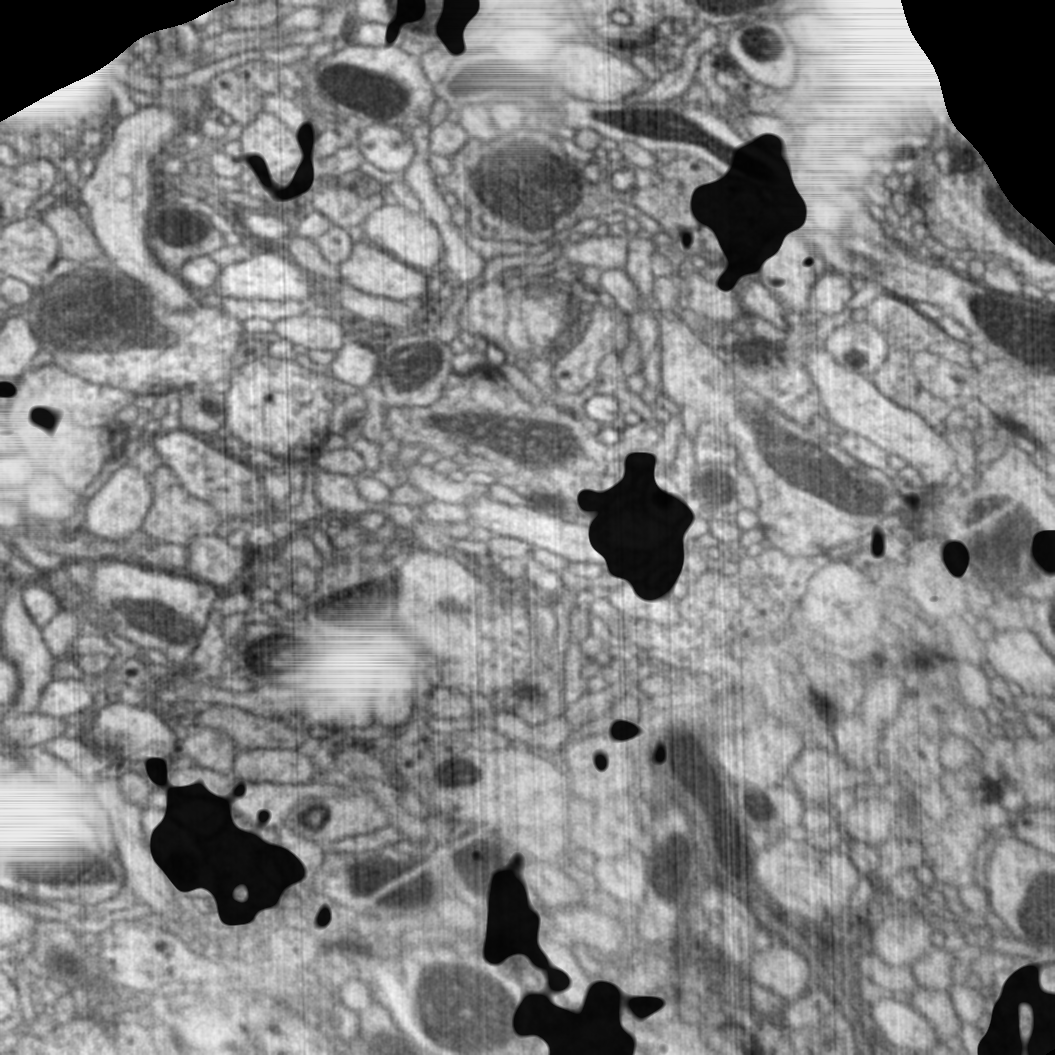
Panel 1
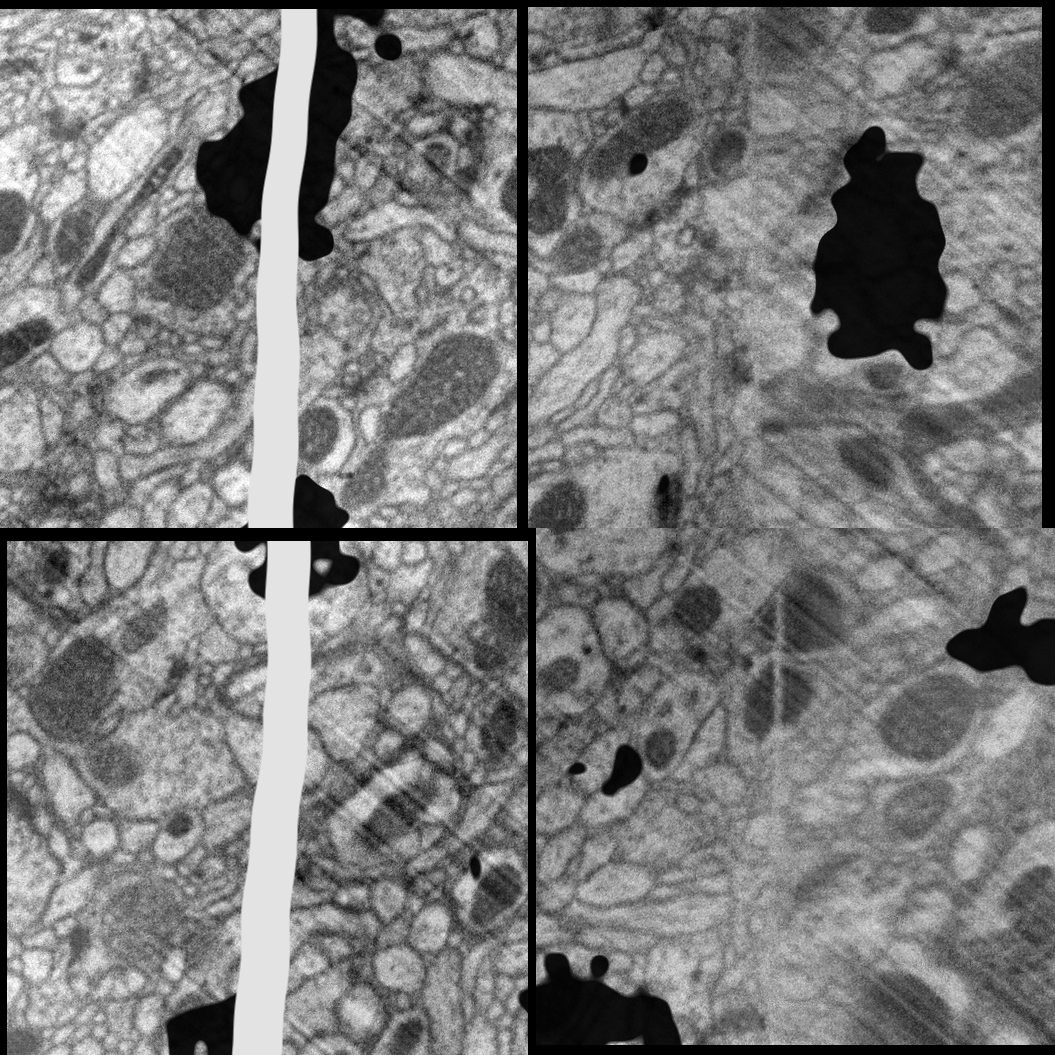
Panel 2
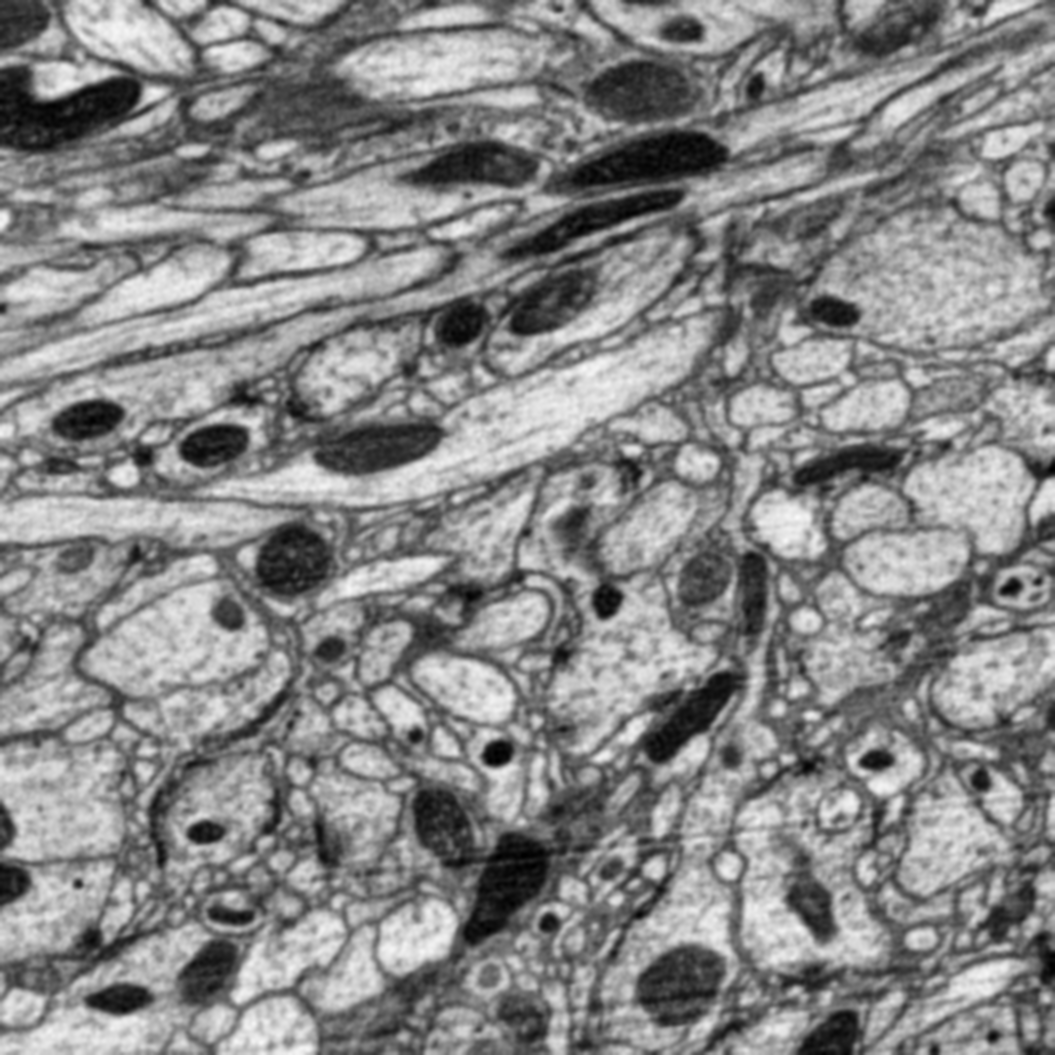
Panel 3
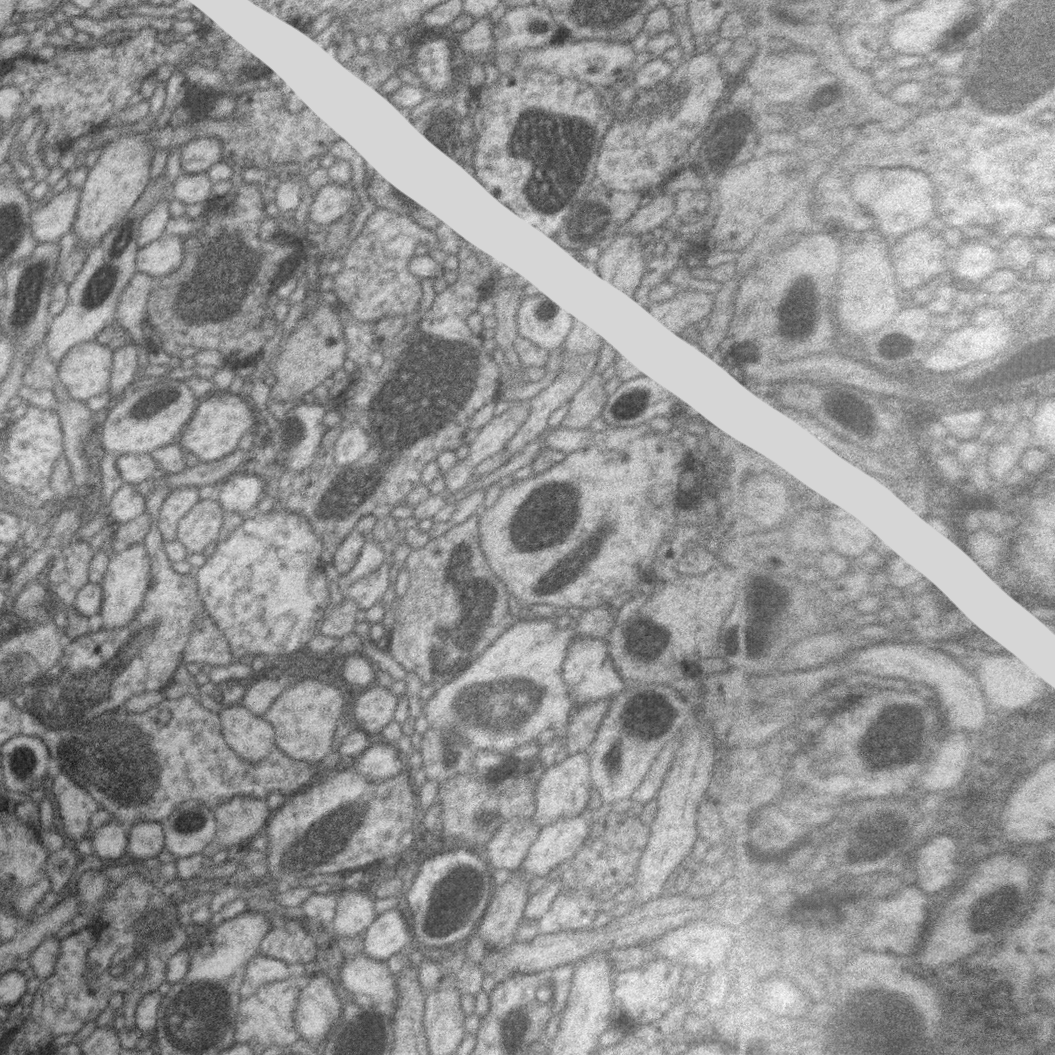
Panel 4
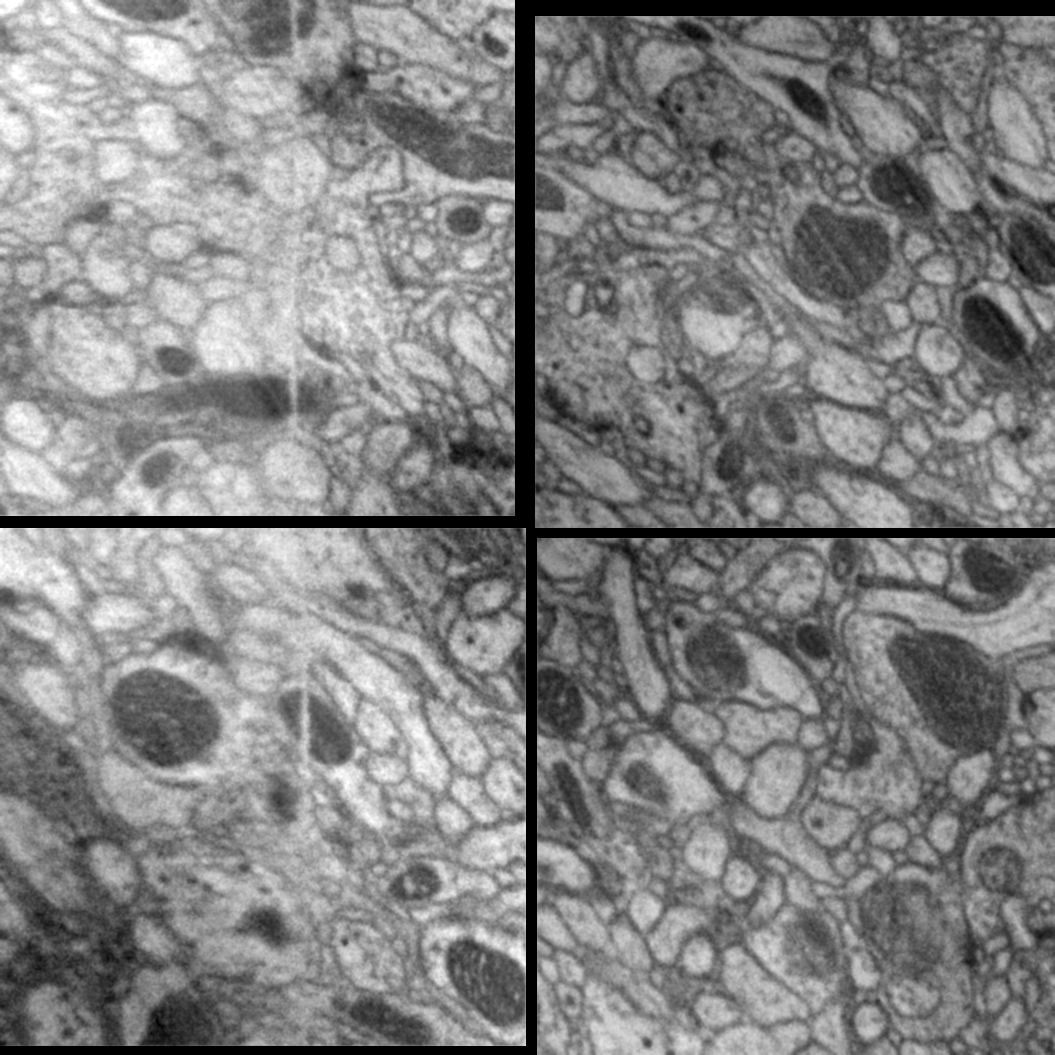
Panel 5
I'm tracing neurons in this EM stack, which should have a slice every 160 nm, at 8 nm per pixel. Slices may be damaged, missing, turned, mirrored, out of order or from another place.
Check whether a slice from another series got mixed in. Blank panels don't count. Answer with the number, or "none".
3

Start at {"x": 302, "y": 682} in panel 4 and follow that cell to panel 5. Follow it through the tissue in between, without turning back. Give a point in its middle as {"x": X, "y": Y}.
{"x": 750, "y": 731}

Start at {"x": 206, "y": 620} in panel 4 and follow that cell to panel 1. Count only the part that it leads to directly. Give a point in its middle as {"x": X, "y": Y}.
{"x": 203, "y": 411}

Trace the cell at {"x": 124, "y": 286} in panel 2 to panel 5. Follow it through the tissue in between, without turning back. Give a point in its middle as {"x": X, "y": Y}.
{"x": 922, "y": 300}

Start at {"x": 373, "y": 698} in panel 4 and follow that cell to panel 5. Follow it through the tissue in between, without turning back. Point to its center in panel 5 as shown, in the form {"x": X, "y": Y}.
{"x": 702, "y": 731}

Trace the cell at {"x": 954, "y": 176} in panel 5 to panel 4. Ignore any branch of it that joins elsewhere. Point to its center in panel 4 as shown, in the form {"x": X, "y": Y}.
{"x": 48, "y": 224}

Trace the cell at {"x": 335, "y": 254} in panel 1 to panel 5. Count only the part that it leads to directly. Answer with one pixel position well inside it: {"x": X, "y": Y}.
{"x": 897, "y": 463}

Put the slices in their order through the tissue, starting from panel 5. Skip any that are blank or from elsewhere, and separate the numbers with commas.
5, 1, 2, 4

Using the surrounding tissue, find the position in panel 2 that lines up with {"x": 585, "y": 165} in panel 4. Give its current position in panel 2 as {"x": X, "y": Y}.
{"x": 577, "y": 190}

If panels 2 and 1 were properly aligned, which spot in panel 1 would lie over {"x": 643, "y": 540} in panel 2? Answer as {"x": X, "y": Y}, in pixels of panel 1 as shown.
{"x": 472, "y": 682}

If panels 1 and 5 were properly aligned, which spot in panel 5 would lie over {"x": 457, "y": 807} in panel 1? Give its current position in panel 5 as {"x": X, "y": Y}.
{"x": 338, "y": 617}

